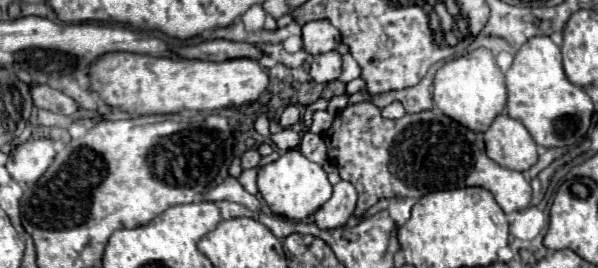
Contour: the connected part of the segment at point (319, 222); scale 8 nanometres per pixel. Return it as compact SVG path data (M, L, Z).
M340 180L334 186L332 198L316 210L316 214L314 214L316 226L324 228L324 230L344 226L356 208L356 200L358 200L356 188L350 182Z

